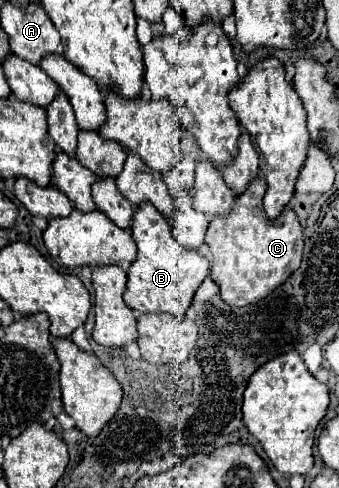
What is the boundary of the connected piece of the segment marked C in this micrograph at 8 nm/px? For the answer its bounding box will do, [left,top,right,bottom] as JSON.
[206,176,304,306]

